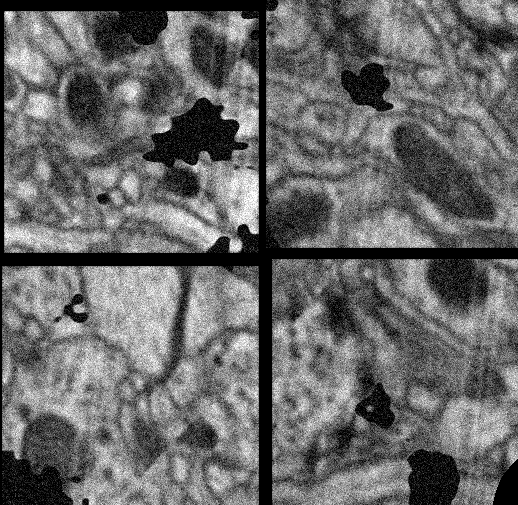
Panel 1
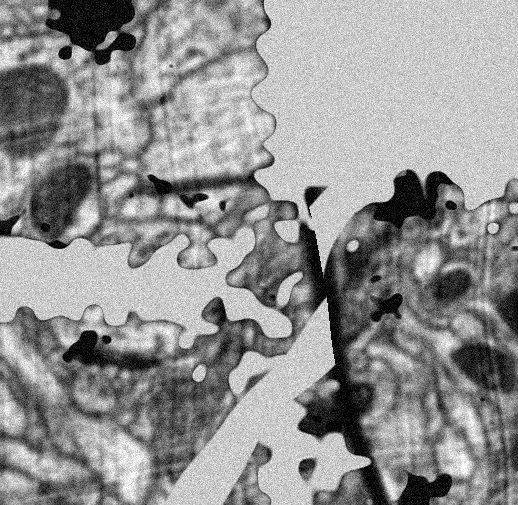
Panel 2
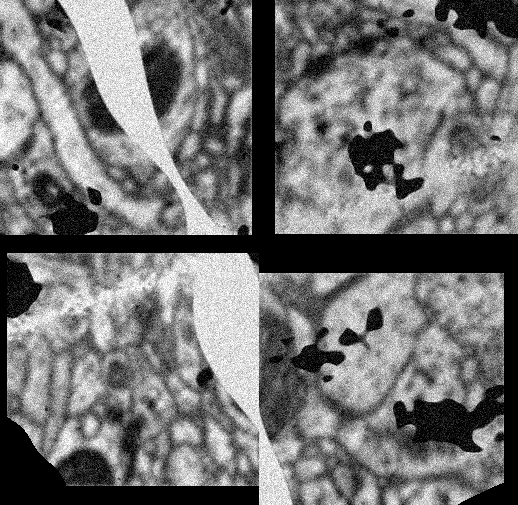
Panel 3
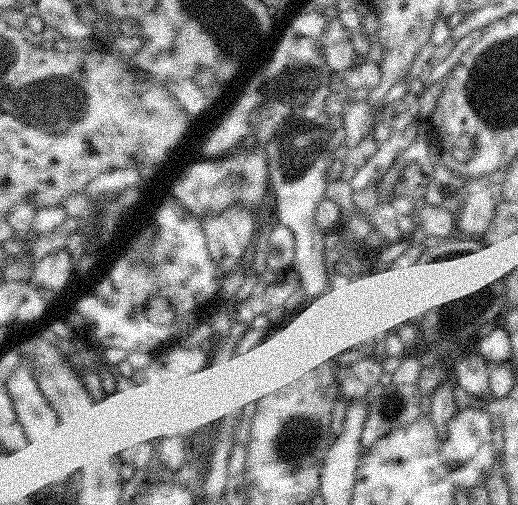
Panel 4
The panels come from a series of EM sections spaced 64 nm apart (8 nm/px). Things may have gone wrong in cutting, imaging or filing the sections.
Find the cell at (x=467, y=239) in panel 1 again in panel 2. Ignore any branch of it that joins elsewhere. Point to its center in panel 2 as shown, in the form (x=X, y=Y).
(x=210, y=204)

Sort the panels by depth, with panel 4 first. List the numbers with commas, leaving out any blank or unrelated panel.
4, 1, 3, 2

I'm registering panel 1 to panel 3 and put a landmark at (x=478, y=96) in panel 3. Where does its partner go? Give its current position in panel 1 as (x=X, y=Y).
(x=220, y=470)

